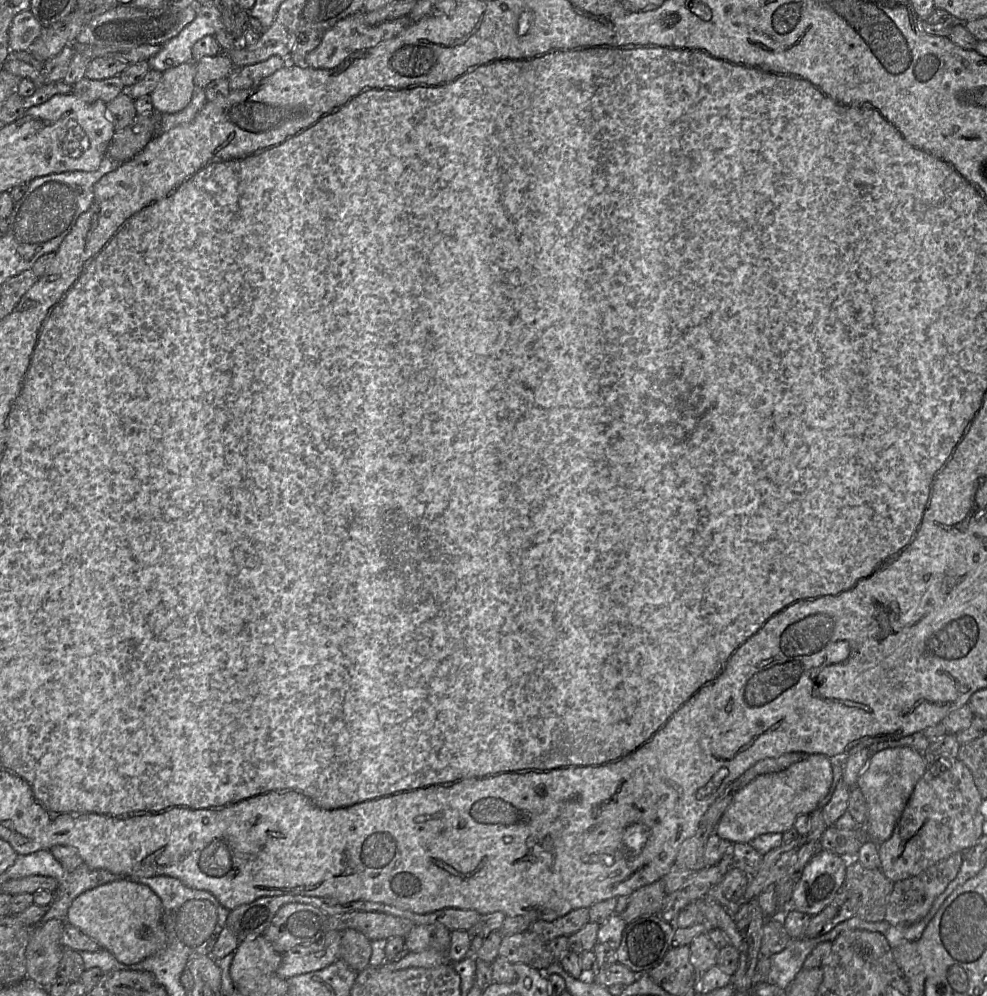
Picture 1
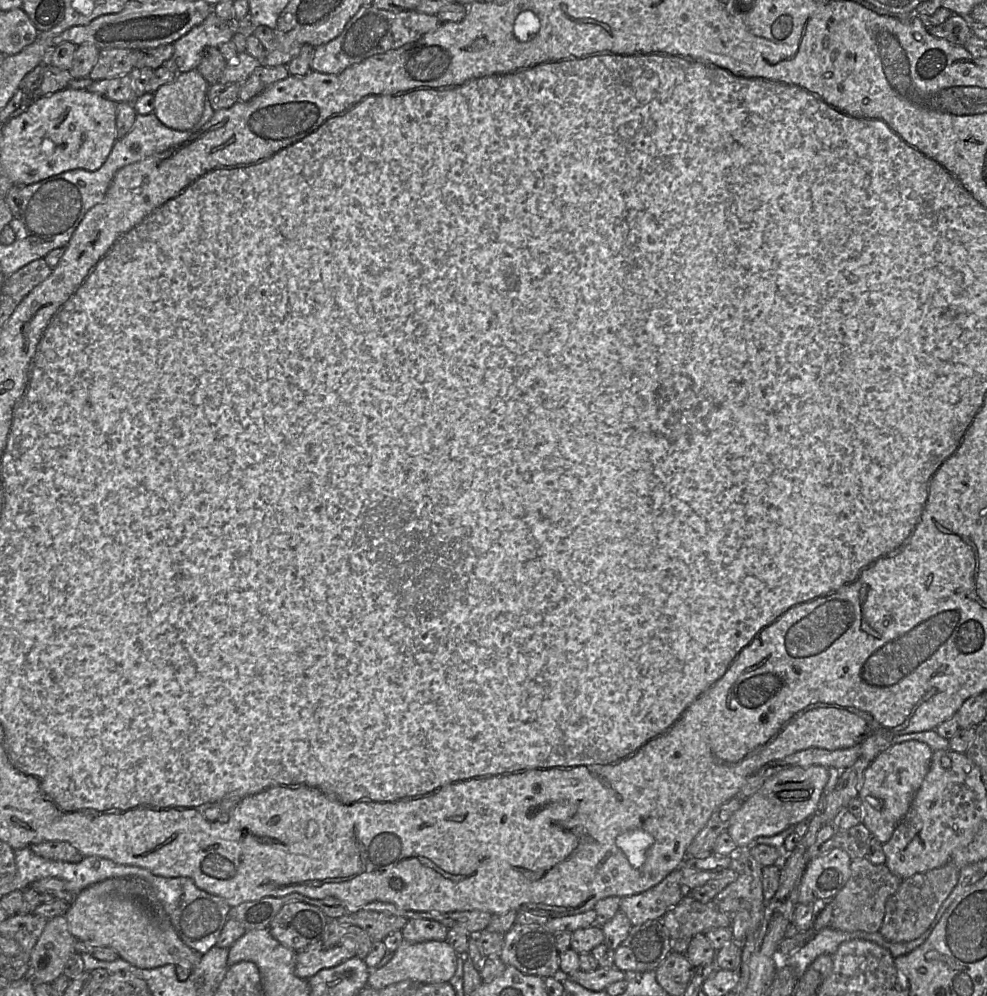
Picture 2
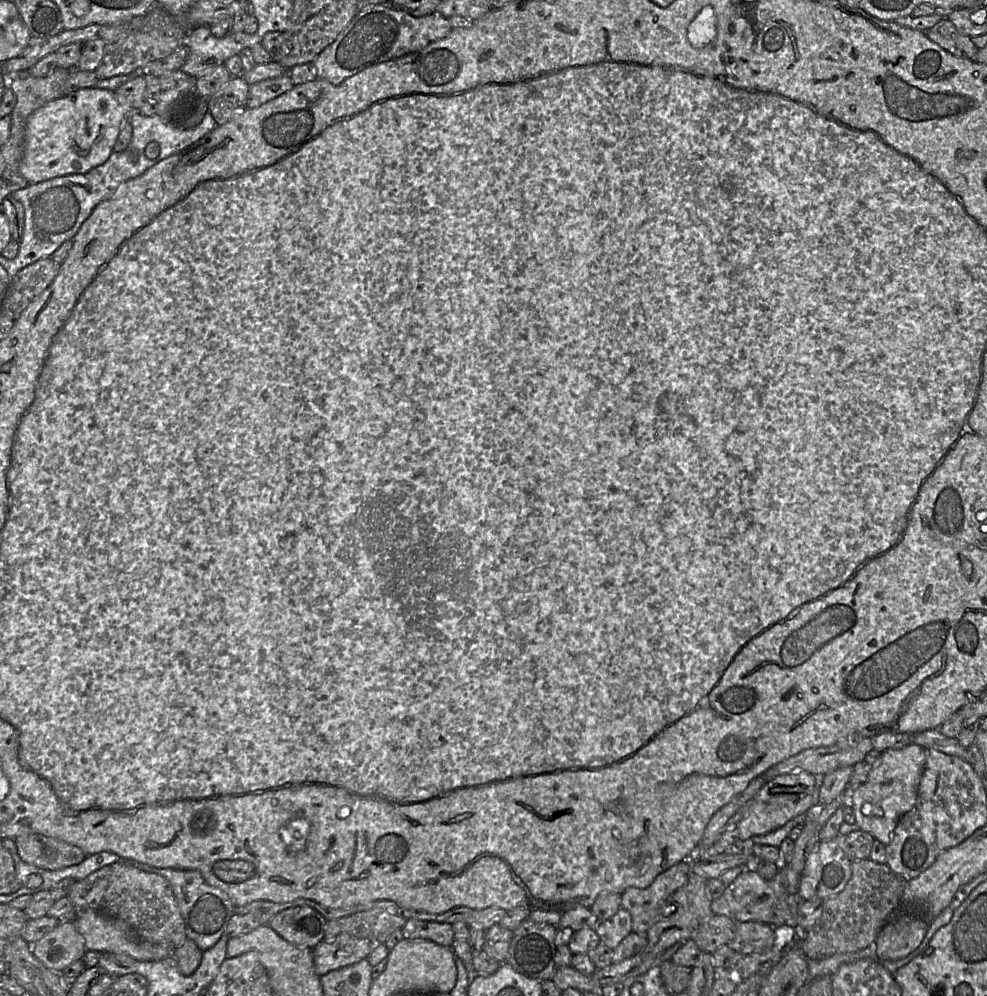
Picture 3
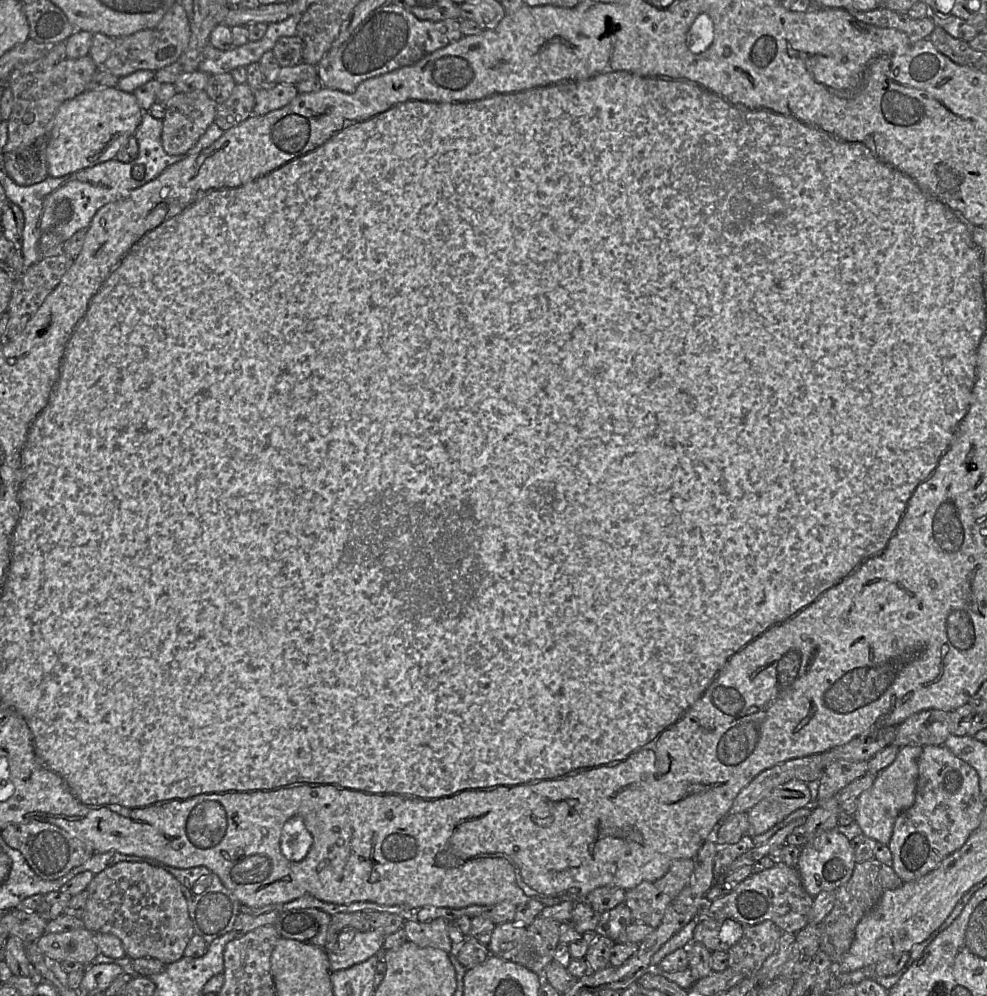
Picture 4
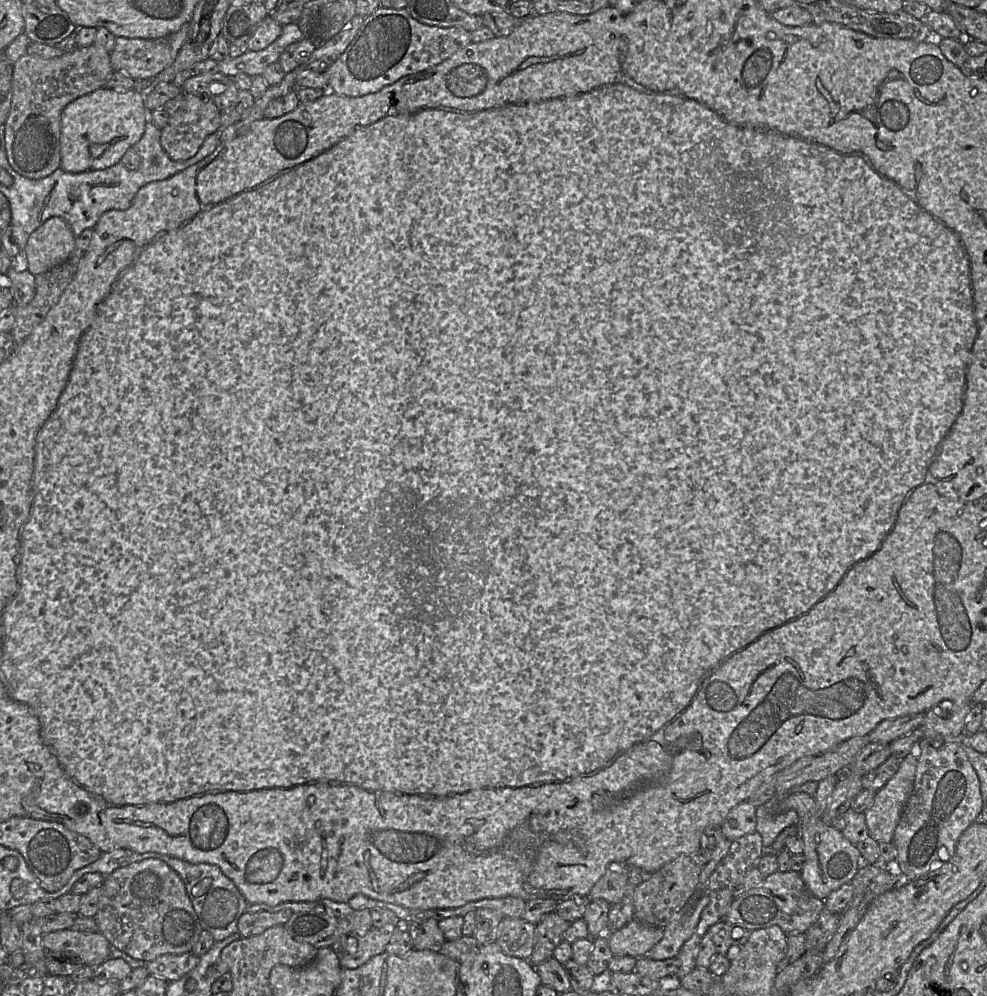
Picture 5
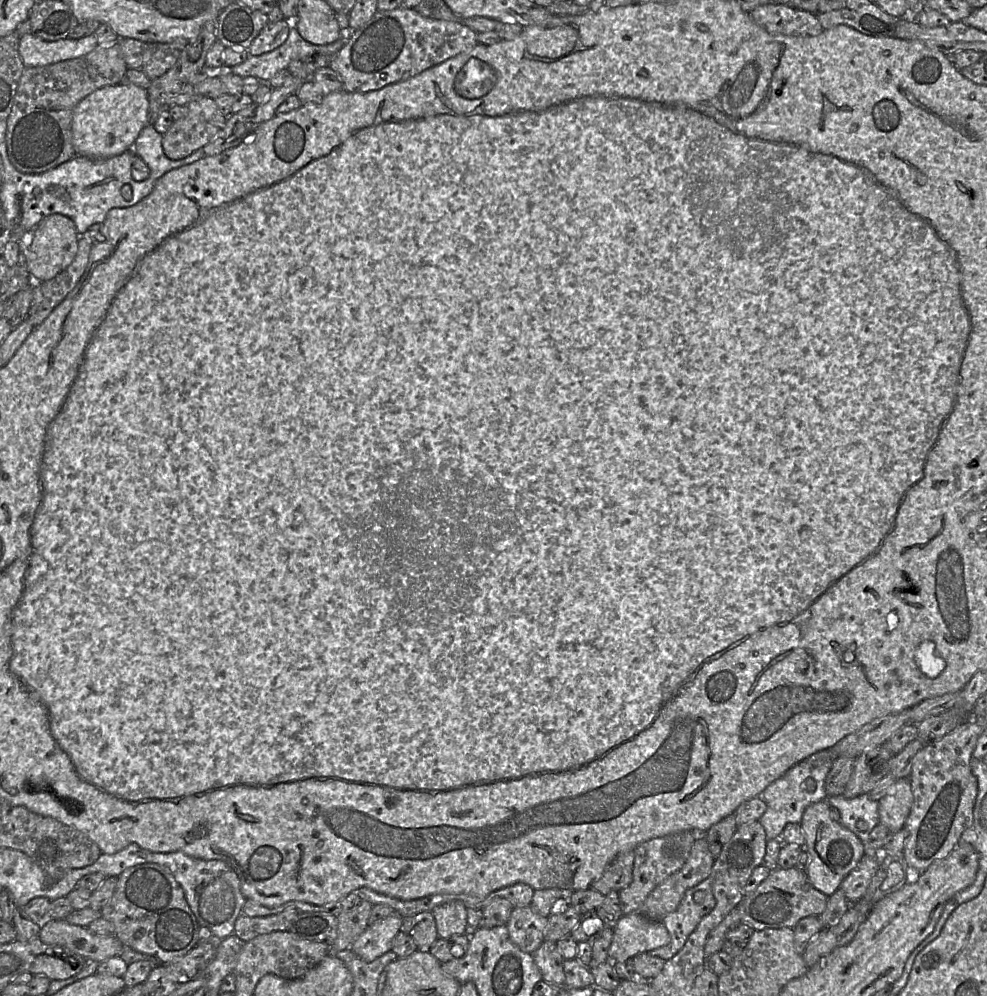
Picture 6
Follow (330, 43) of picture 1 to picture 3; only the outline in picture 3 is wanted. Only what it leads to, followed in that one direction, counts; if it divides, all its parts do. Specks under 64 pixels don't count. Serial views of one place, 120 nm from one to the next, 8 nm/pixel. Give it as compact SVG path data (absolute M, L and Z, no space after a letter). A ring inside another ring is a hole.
M381 4L368 5L358 11L334 42L315 58L313 66L316 69L317 78L325 79L333 85L340 85L346 78L369 66L422 50L430 43L445 38L451 30L449 20L437 12L422 17L413 17L405 11L390 9Z

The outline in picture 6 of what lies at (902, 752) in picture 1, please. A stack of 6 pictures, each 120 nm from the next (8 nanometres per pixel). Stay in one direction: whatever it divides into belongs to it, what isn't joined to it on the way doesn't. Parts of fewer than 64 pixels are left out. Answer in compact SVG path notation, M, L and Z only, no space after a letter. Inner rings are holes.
M909 778L897 779L889 787L884 797L878 800L879 823L886 826L890 833L895 833L904 827L913 804L913 794Z

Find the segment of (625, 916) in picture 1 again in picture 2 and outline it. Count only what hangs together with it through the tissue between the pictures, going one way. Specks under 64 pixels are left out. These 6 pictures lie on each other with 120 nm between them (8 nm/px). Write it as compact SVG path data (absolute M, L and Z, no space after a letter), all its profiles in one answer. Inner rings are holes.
M676 869L654 887L638 894L620 897L620 911L633 926L661 919L685 895L681 879L681 871Z

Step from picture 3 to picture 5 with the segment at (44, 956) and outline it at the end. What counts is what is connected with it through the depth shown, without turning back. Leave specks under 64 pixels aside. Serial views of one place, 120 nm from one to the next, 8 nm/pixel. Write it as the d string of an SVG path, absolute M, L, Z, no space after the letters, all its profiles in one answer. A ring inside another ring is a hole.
M71 929L53 931L42 936L42 946L45 950L54 952L70 952L80 958L86 966L96 967L105 962L111 953L111 944L100 933L83 933Z

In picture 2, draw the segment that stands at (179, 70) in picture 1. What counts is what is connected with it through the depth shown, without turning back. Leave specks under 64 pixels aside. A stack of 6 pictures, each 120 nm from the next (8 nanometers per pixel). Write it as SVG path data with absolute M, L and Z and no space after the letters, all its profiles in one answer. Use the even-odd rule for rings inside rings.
M197 69L181 73L171 82L162 85L154 94L153 113L165 126L179 131L192 129L200 120L204 111L209 83Z

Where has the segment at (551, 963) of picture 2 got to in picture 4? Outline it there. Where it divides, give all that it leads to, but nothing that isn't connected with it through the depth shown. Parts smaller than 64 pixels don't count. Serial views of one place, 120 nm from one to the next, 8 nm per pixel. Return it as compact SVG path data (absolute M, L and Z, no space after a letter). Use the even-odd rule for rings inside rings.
M538 915L526 927L525 941L511 961L542 976L545 967L552 962L559 944L560 923Z

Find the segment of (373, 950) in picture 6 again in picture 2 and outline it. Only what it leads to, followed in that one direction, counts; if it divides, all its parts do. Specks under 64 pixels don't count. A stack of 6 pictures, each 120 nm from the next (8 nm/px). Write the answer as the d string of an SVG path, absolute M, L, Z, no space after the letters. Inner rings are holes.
M343 937L337 943L326 945L321 940L297 952L295 975L308 980L322 969L333 968L356 956L357 942Z

